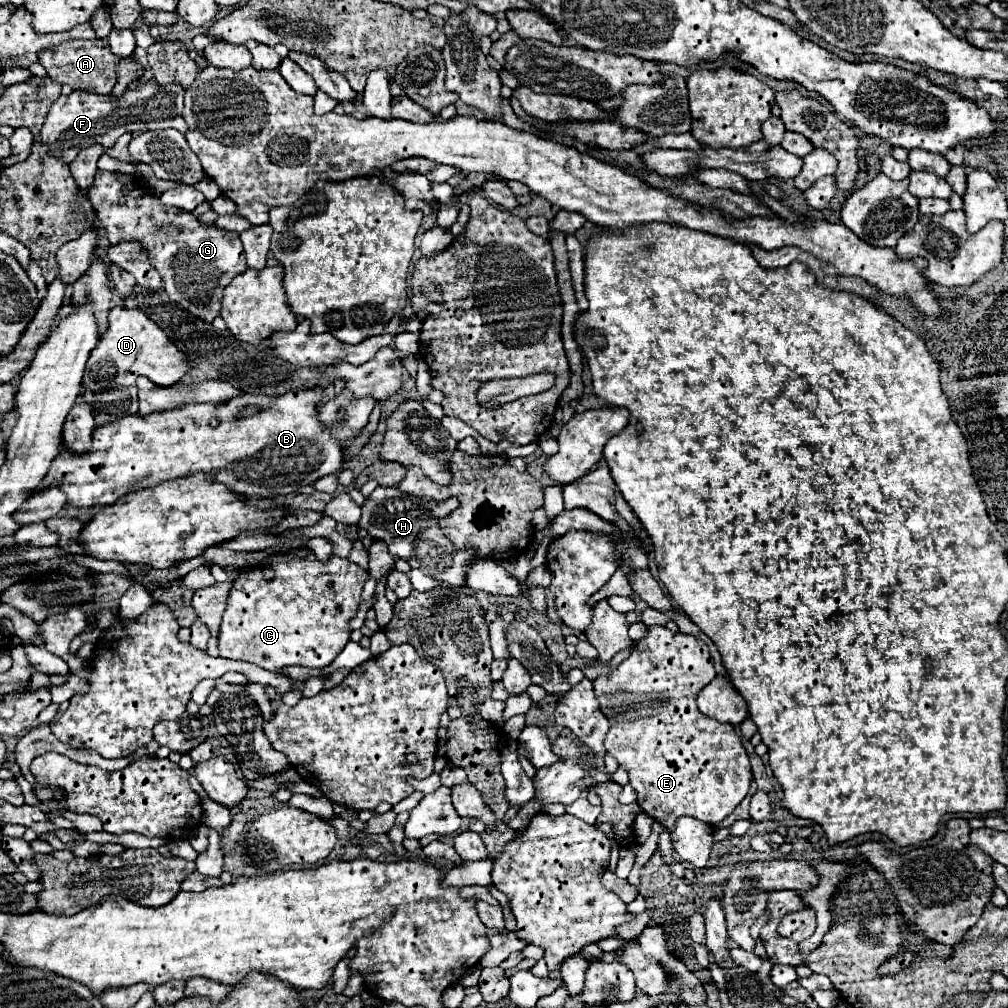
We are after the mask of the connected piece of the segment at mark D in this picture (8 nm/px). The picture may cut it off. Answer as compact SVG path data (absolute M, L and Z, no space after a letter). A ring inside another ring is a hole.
M114 307L108 317L108 331L92 351L84 375L84 387L100 393L110 389L110 385L130 387L136 377L144 375L160 387L176 385L188 373L188 357L170 341L170 337L150 321L140 309Z

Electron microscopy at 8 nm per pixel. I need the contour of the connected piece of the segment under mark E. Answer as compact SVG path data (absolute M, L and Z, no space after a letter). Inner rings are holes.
M656 625L648 627L646 635L636 641L632 655L618 669L608 675L600 675L594 681L600 709L610 721L604 747L622 767L628 769L630 785L636 789L638 805L644 813L660 821L666 829L672 829L672 823L682 815L696 817L708 825L720 823L736 809L736 805L740 805L752 783L750 759L734 727L708 719L696 705L700 689L714 677L716 671L712 655L702 639L688 633L672 633L666 627Z

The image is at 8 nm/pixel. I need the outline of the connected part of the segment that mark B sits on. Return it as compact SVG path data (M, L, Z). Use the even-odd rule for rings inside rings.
M314 387L314 389L294 389L276 397L244 395L218 405L190 403L178 409L152 413L146 419L140 415L126 415L120 421L94 429L90 453L72 455L64 447L60 447L60 455L54 459L48 479L44 479L44 485L52 483L52 479L60 479L60 483L64 483L68 503L76 507L112 505L132 491L156 487L164 481L194 475L198 471L212 473L212 477L218 483L224 483L232 487L232 491L240 491L242 495L256 495L256 497L290 495L302 485L312 485L324 475L338 473L342 463L346 461L344 455L346 445L334 439L318 419L318 403L322 401L322 397L324 391L320 387ZM246 407L260 407L260 411L248 417L240 417L240 411ZM210 419L218 419L220 425L212 427Z

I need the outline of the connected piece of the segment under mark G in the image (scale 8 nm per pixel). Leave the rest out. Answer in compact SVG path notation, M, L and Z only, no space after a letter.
M98 171L94 185L88 189L88 199L100 219L100 227L108 231L108 241L112 245L122 239L140 241L150 255L152 267L162 275L168 297L190 315L212 323L220 315L224 287L248 269L240 235L236 231L216 229L214 225L204 227L192 213L160 203L160 199L148 193L140 183L124 195L126 179L128 175Z

